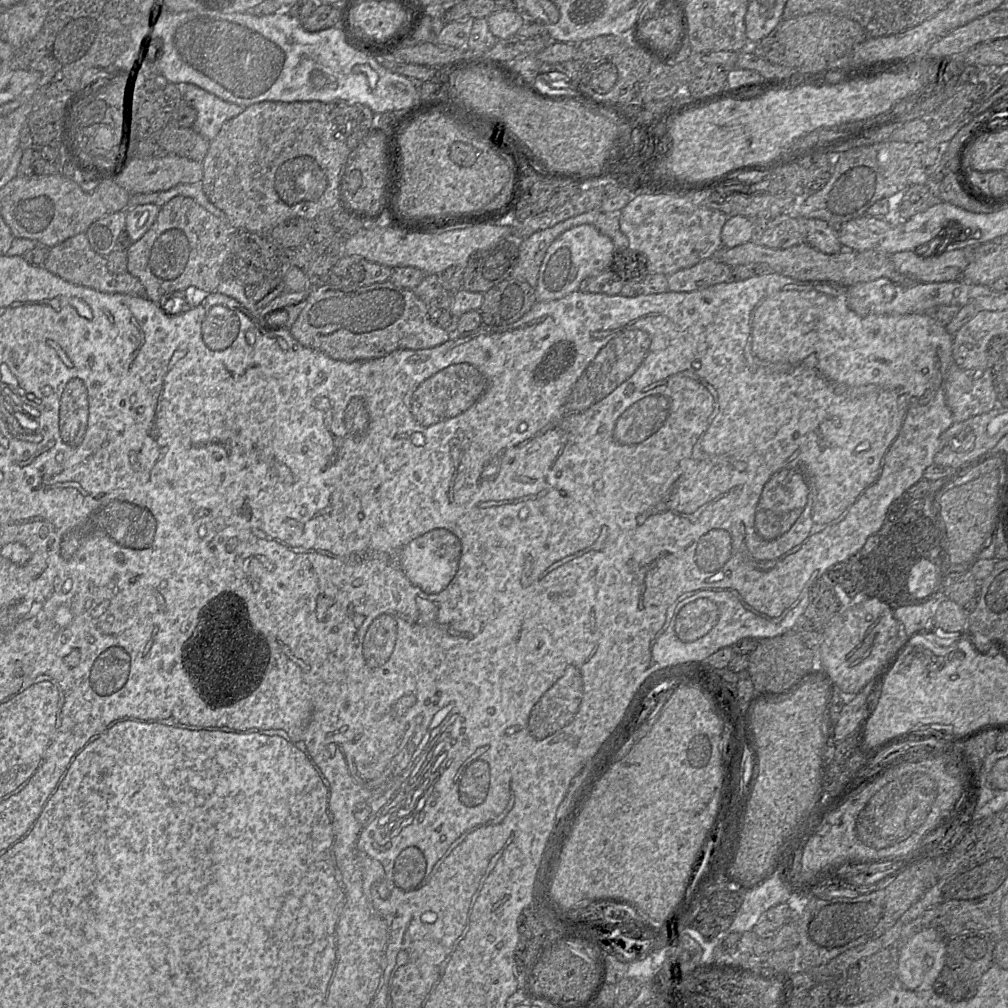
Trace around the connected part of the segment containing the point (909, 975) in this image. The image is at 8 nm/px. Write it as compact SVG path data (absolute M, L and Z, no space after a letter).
M934 928L923 929L907 940L899 949L898 978L901 983L910 990L931 989L946 965L946 945L947 939Z

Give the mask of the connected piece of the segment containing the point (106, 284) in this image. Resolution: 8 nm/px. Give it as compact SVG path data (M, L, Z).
M85 233L77 234L50 248L43 267L73 285L84 286L102 293L120 293L145 297L145 289L136 277L128 272L122 274L109 272L106 257L97 254L91 248Z

